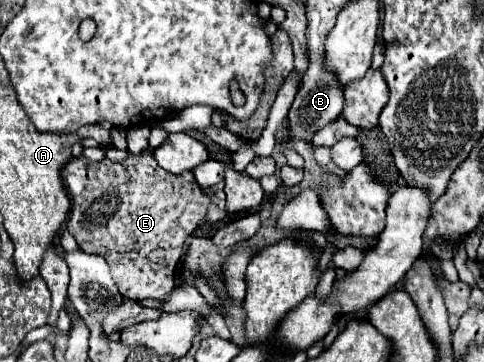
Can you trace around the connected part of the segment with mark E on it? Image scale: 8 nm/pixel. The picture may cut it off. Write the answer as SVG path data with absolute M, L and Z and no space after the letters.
M129 155L125 161L121 163L115 163L115 161L109 161L109 159L103 159L103 161L89 161L87 157L75 157L71 159L63 171L61 171L61 177L63 177L63 183L67 187L67 193L69 193L69 199L71 199L71 213L69 213L69 219L67 219L67 229L73 233L77 245L81 247L81 251L85 253L93 253L93 255L103 255L105 261L109 263L111 267L111 273L113 273L113 281L119 289L119 293L125 297L125 299L157 299L157 301L163 301L175 287L175 267L177 263L181 261L183 253L185 253L185 239L203 223L205 215L207 215L207 207L209 207L209 195L197 185L195 177L191 171L187 171L185 175L169 175L167 171L163 171L157 161L153 159L153 155Z

